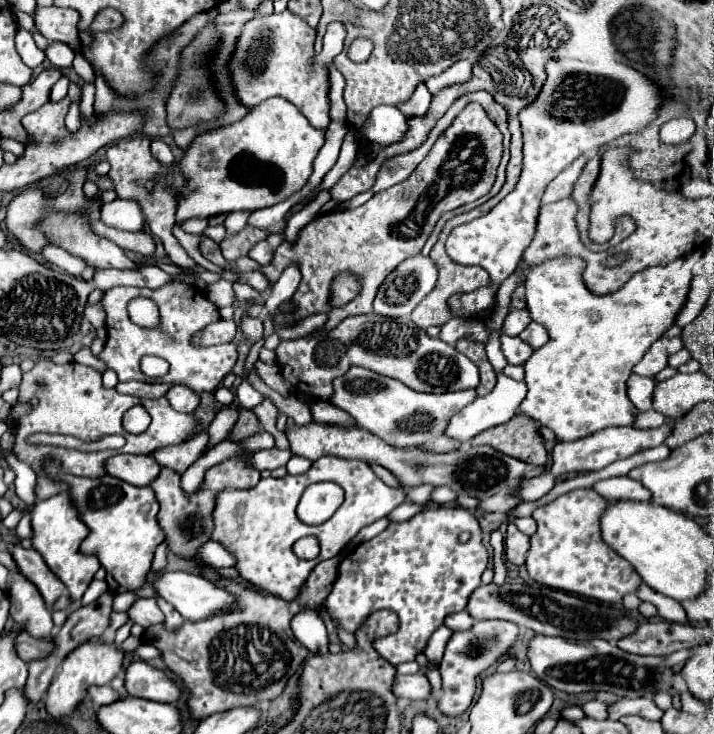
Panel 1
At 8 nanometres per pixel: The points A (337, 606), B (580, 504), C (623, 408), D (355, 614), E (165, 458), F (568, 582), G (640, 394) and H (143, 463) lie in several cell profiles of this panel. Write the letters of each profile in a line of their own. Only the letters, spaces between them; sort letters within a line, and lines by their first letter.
A D
B F
C
E
G
H

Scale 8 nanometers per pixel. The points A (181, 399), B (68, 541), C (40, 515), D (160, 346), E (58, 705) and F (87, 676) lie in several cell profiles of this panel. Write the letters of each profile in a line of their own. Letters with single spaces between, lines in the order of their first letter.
A
B C
D
E F

